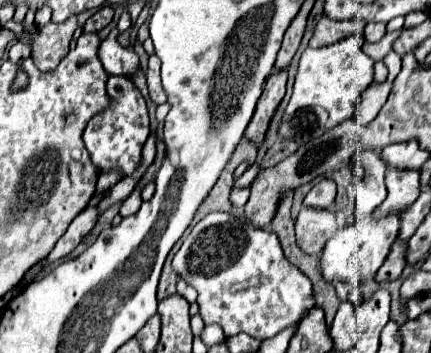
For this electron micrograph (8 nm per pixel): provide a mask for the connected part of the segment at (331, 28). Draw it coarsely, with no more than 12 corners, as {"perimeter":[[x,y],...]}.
{"perimeter":[[322,16],[310,38],[312,48],[364,32],[364,20],[328,20]]}

